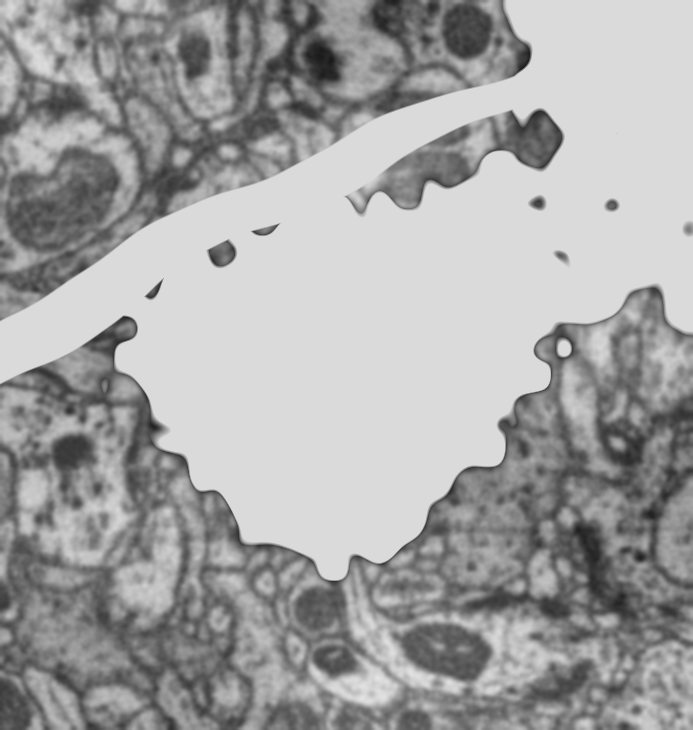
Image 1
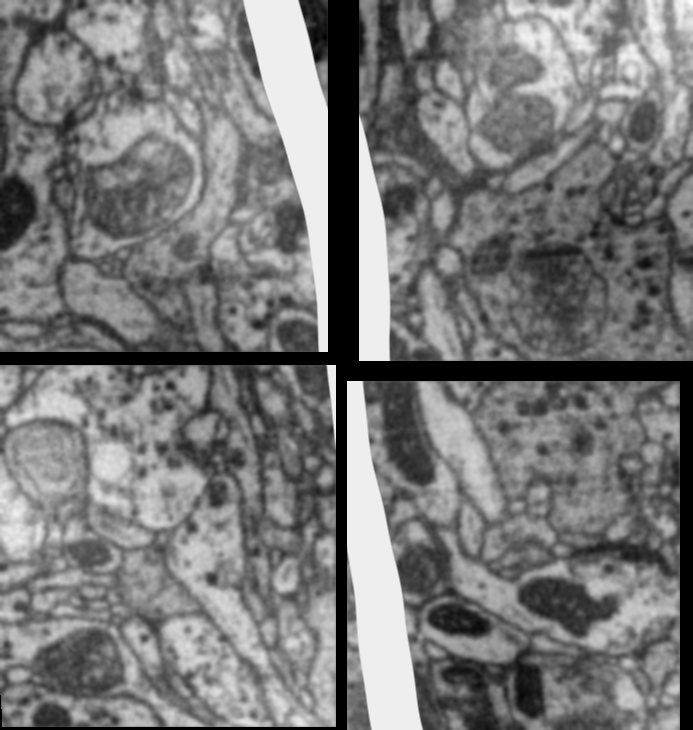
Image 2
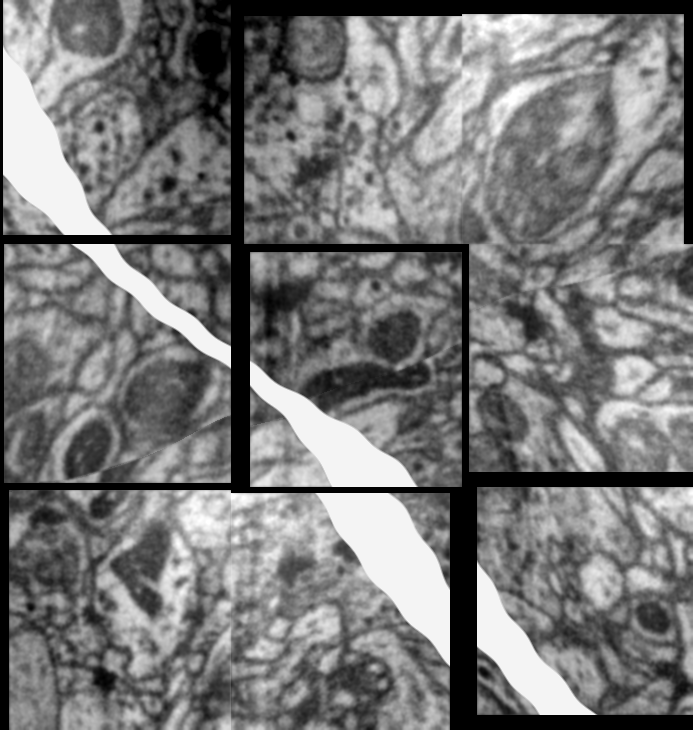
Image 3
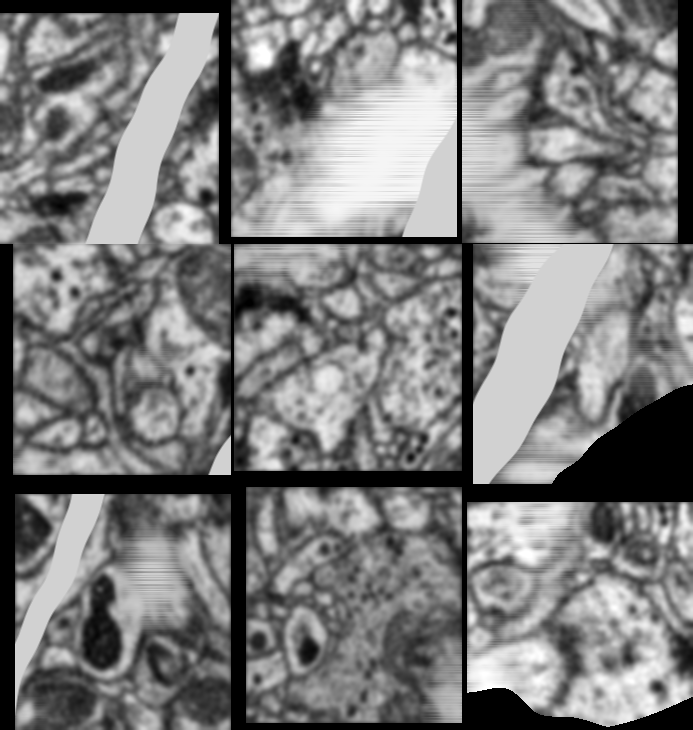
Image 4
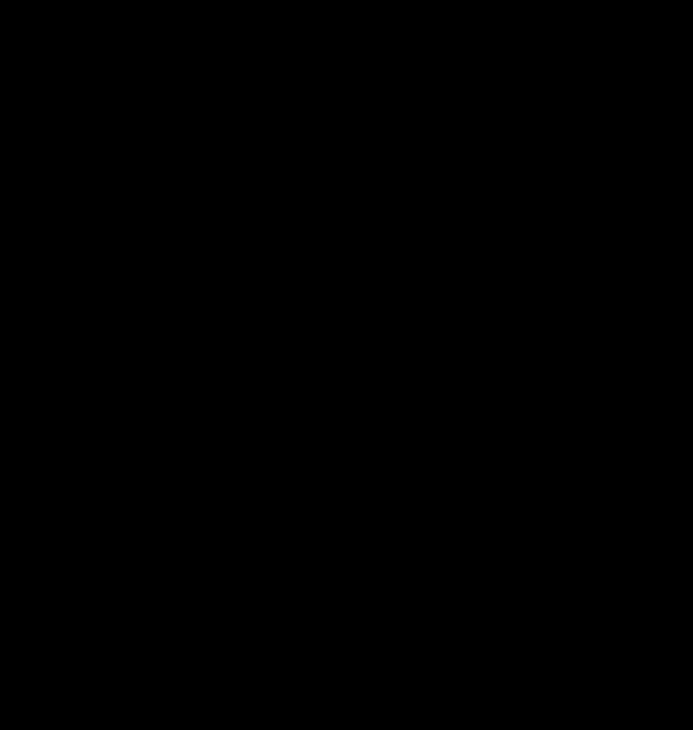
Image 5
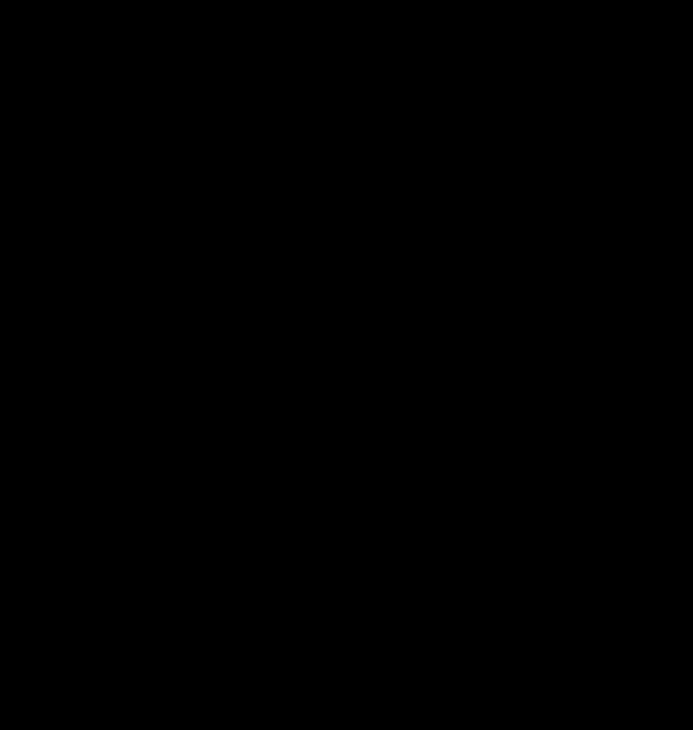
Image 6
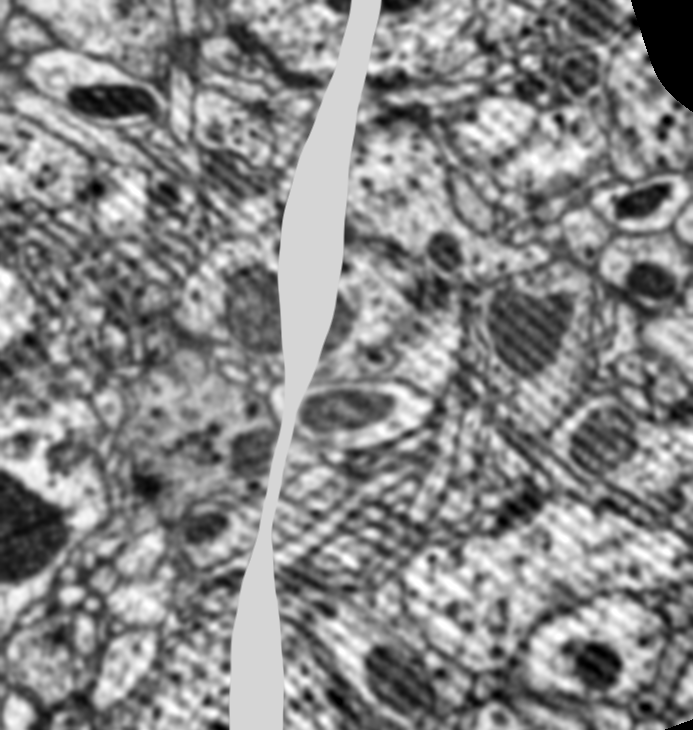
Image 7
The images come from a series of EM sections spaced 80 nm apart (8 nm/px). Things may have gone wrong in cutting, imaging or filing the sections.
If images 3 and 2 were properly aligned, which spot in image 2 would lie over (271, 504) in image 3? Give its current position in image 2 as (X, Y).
(508, 474)

